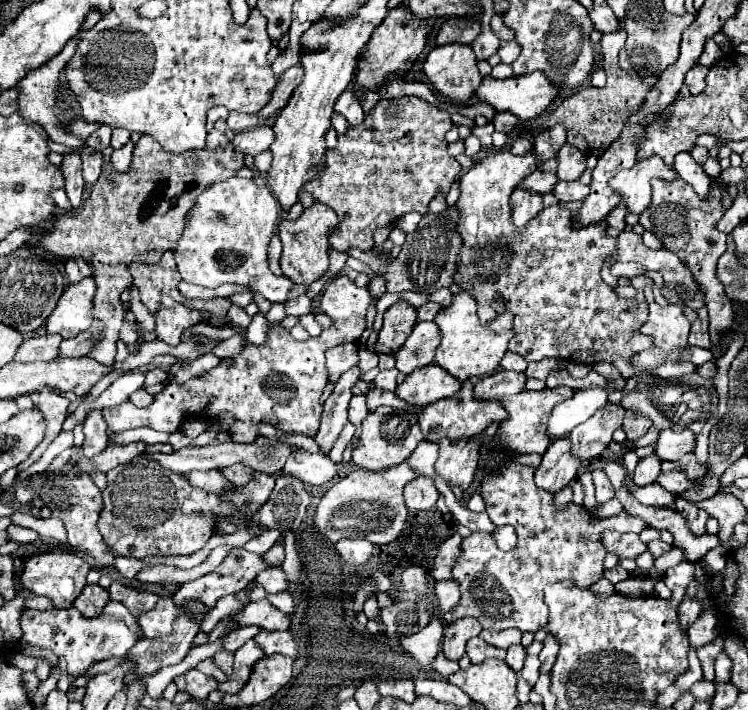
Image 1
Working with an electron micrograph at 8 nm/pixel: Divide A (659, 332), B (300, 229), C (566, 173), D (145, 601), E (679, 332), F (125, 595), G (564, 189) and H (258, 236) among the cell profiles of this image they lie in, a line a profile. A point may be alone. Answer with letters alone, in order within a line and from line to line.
A E
B
C
D F
G
H

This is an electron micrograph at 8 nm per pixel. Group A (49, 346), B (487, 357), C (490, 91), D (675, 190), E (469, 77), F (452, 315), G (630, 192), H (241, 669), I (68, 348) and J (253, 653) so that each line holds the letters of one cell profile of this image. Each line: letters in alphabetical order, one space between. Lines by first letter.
A
B F
C
D
E
G
H J
I

